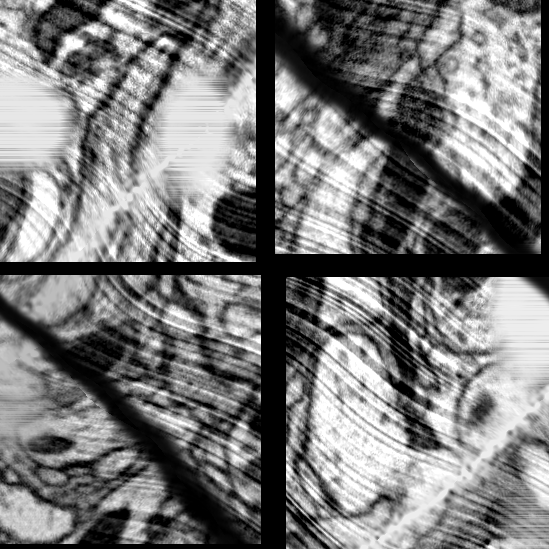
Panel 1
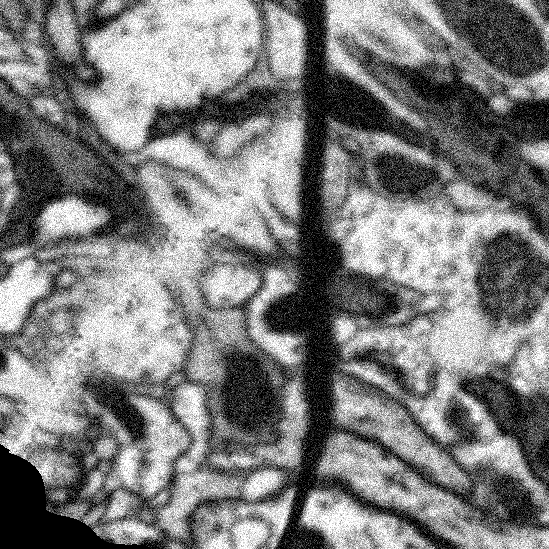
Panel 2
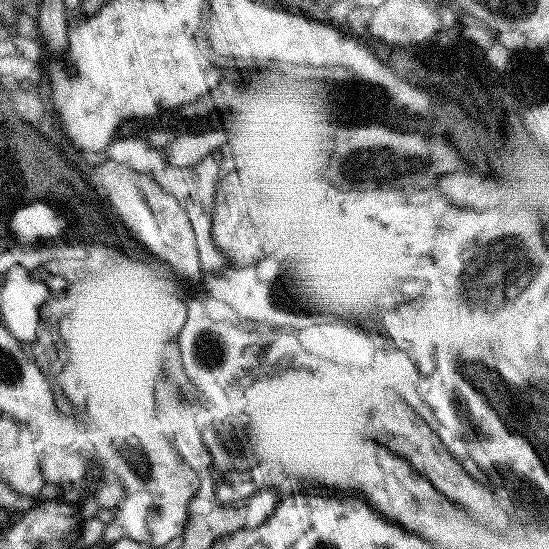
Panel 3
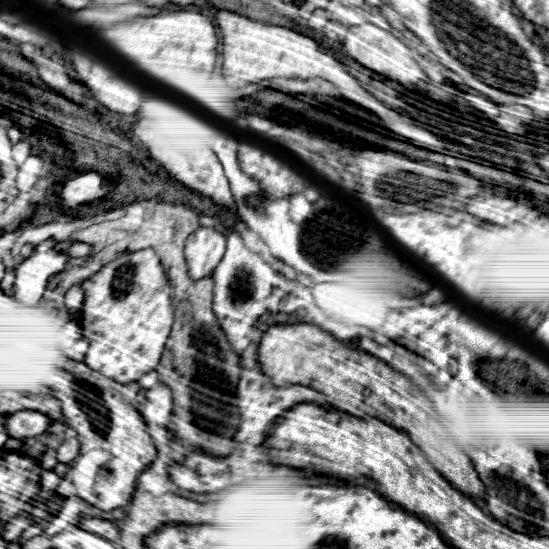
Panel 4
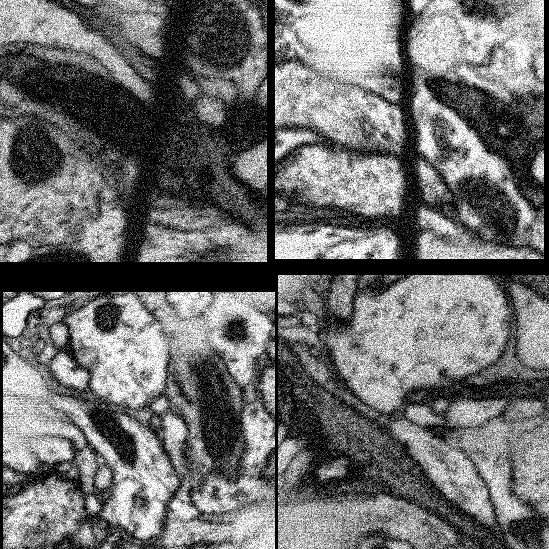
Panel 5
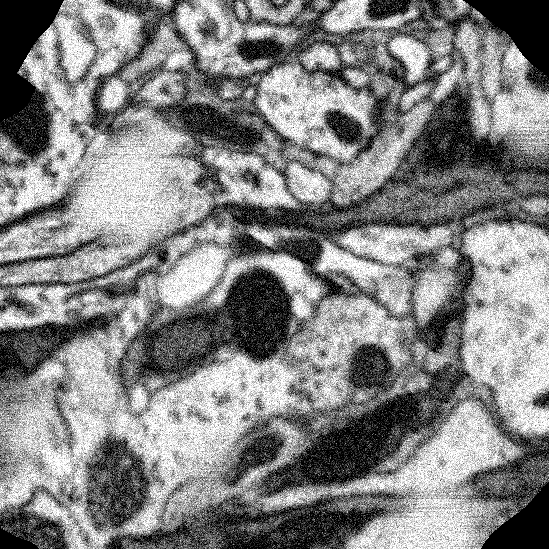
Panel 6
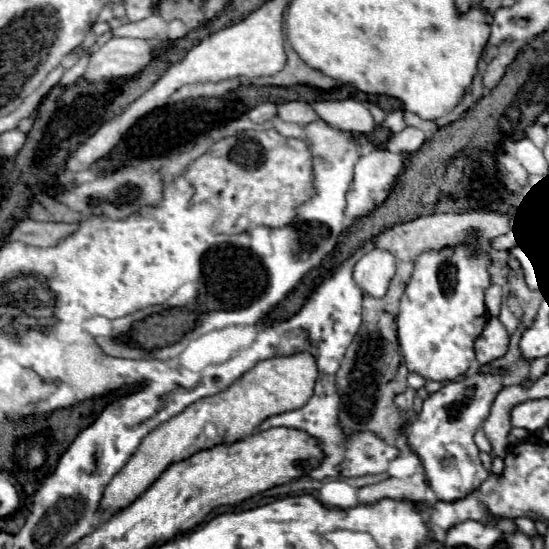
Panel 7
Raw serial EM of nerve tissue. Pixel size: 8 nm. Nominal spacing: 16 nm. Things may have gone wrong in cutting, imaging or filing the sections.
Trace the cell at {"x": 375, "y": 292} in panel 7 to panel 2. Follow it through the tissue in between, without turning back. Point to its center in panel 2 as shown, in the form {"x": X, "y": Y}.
{"x": 230, "y": 283}

